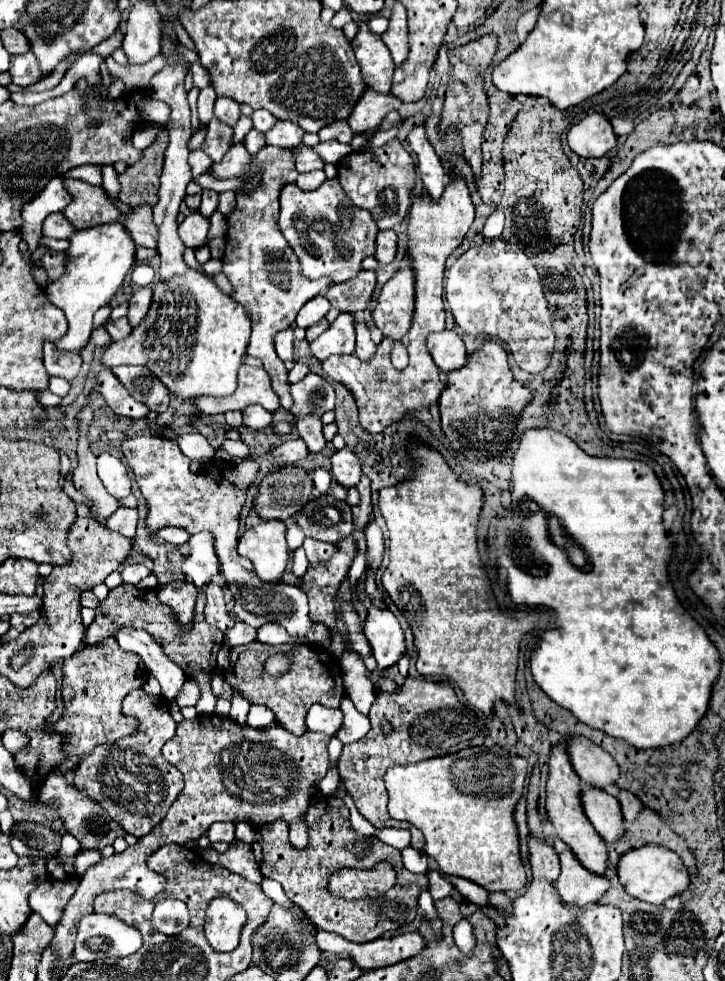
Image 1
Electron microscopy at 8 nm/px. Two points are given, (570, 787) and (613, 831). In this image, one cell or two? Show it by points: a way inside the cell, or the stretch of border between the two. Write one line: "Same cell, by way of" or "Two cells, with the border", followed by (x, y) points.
Two cells, with the border (584, 785), (581, 794), (584, 813), (587, 815), (588, 821), (591, 821), (596, 833), (610, 847)

